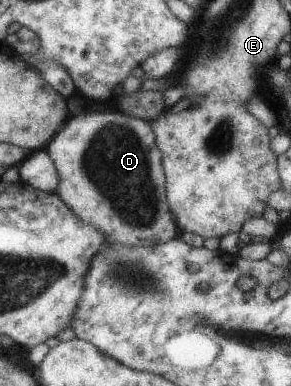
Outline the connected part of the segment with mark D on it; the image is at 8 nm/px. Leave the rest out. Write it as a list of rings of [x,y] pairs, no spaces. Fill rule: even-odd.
[[[82,111],[74,117],[69,117],[61,125],[60,129],[48,141],[44,147],[45,152],[53,161],[56,173],[58,174],[58,183],[54,193],[72,210],[80,221],[95,226],[101,233],[103,241],[106,244],[126,244],[128,246],[148,246],[152,243],[162,243],[170,241],[172,238],[178,238],[179,229],[174,221],[174,216],[170,213],[165,190],[165,175],[161,166],[161,153],[156,147],[155,135],[151,125],[143,119],[135,118],[125,114],[122,111]]]

